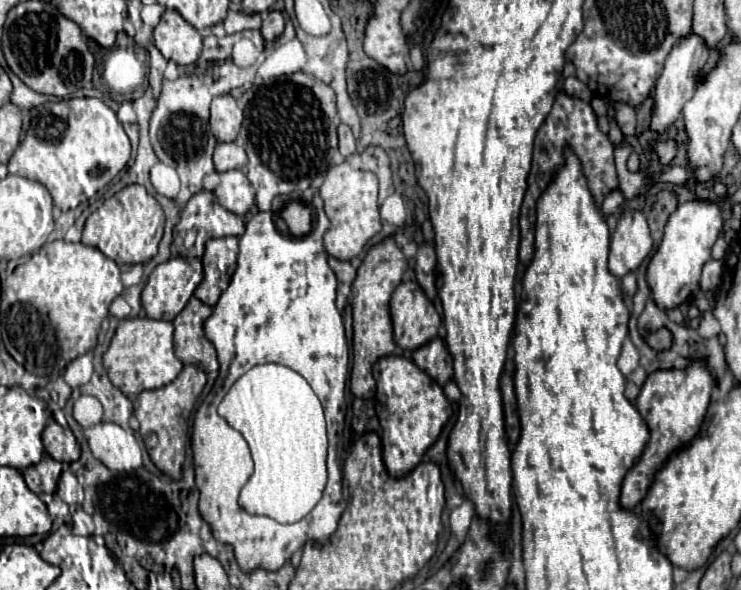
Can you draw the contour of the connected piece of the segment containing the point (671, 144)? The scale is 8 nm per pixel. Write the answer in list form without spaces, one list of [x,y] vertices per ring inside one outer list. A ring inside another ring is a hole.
[[[674,139],[658,141],[658,143],[654,145],[654,151],[656,151],[660,163],[662,163],[662,165],[668,165],[668,163],[674,159],[674,155],[676,155],[676,141],[674,141]]]

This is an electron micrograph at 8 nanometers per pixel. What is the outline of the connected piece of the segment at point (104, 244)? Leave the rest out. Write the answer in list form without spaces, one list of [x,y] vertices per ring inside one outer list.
[[[128,185],[98,207],[84,225],[82,243],[98,247],[116,263],[146,263],[158,253],[158,243],[164,231],[164,211],[160,203],[142,187]]]

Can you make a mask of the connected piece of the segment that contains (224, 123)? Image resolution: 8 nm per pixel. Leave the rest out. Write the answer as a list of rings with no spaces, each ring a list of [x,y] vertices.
[[[232,95],[214,97],[210,105],[210,129],[220,143],[230,143],[238,137],[242,125],[242,109]]]

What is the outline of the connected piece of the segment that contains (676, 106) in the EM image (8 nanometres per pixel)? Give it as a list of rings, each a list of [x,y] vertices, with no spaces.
[[[686,35],[686,39],[678,39],[678,43],[672,47],[670,55],[666,57],[664,63],[664,71],[658,77],[656,89],[654,89],[654,115],[650,121],[650,127],[658,133],[666,131],[670,125],[674,125],[674,121],[680,117],[682,107],[688,99],[692,99],[696,85],[700,81],[700,71],[706,65],[706,59],[710,55],[710,47],[706,45],[706,41],[700,35]]]

